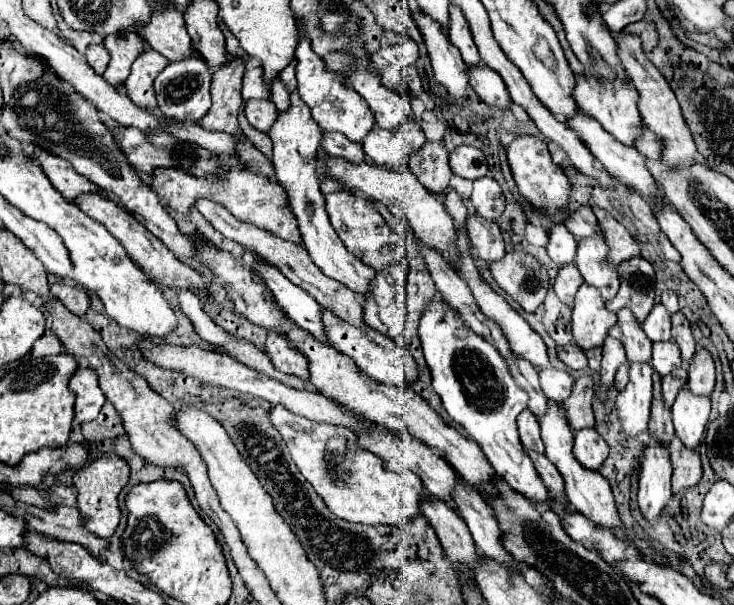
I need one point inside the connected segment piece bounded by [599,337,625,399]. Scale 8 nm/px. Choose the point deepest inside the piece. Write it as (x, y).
(613, 353)

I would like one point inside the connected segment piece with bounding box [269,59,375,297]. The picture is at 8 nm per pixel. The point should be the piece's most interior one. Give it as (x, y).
(296, 139)

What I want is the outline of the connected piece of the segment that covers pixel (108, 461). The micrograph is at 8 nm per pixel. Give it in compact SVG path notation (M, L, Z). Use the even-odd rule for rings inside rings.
M103 455L93 463L85 465L83 469L75 471L73 485L77 489L77 507L83 519L83 527L87 531L91 531L101 539L109 539L115 533L121 515L117 505L117 495L125 487L127 479L129 479L129 465L117 455Z

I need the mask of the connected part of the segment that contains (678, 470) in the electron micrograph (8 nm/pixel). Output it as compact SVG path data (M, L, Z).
M677 437L669 445L671 465L673 465L673 493L681 493L689 487L699 485L701 481L701 459L697 451L689 451L677 441Z

